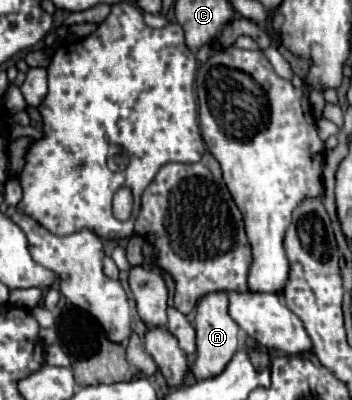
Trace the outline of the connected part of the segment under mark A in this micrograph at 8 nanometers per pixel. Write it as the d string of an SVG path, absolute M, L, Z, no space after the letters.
M209 292L205 294L197 304L197 316L195 316L195 332L197 332L197 360L191 370L191 374L197 380L205 380L211 376L217 376L233 358L233 354L239 348L239 326L229 316L229 292Z

